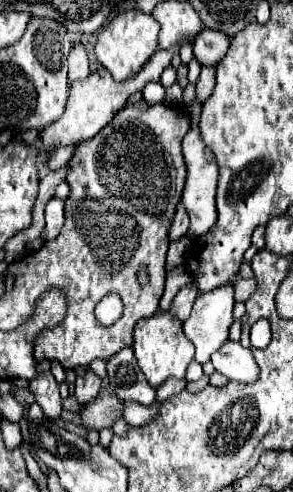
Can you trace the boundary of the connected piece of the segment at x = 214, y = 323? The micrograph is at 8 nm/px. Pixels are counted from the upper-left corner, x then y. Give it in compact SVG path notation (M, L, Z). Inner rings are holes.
M233 284L197 296L189 320L183 322L183 330L195 346L195 362L205 364L227 342L229 326L233 324L233 304Z

